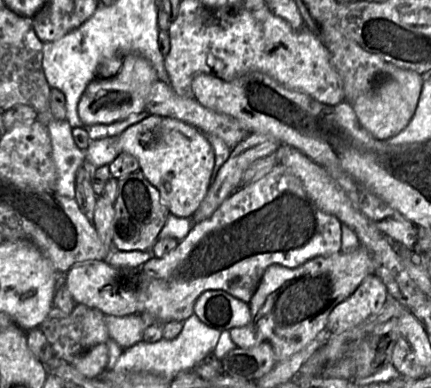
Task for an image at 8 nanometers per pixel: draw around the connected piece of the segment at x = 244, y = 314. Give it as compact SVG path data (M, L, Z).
M222 290L202 293L194 304L193 314L206 326L221 332L243 327L250 321L248 303Z

